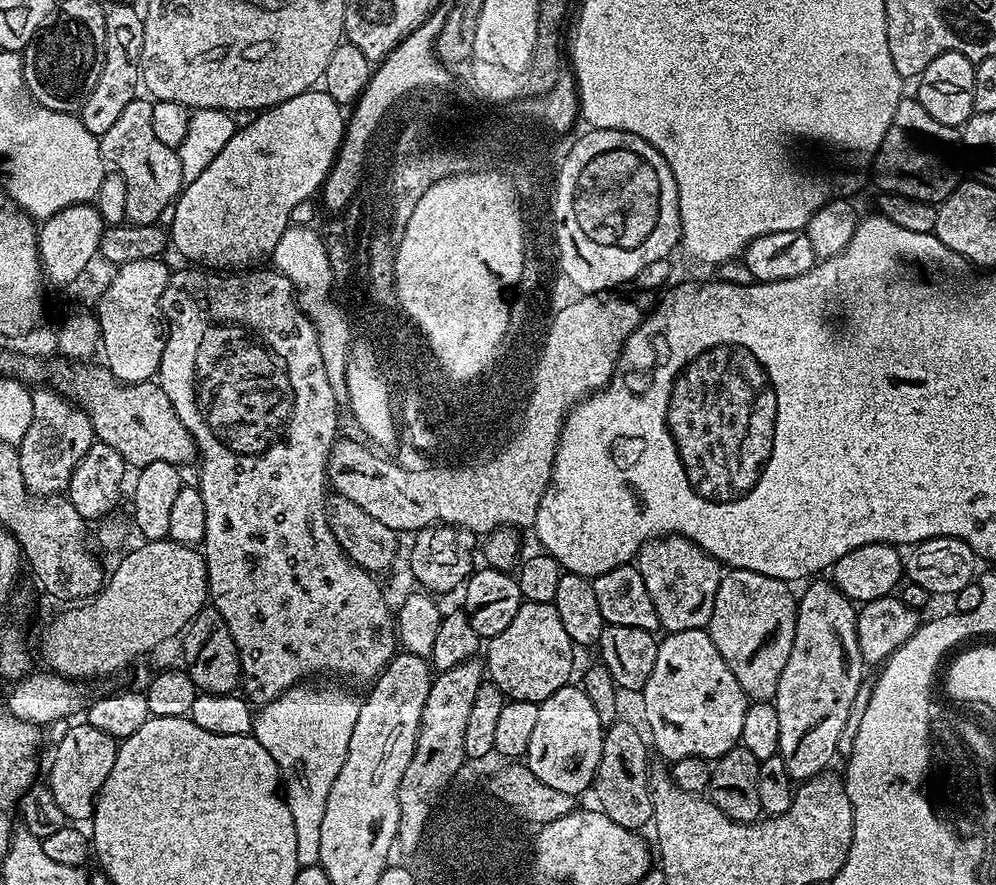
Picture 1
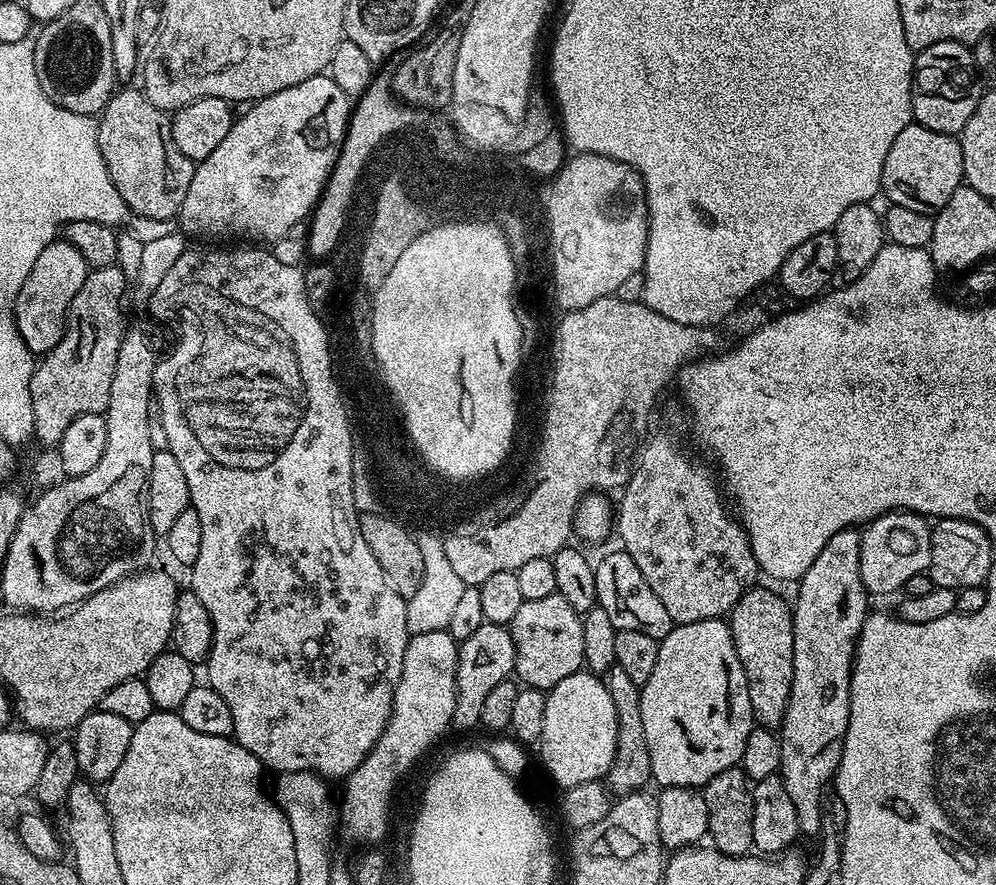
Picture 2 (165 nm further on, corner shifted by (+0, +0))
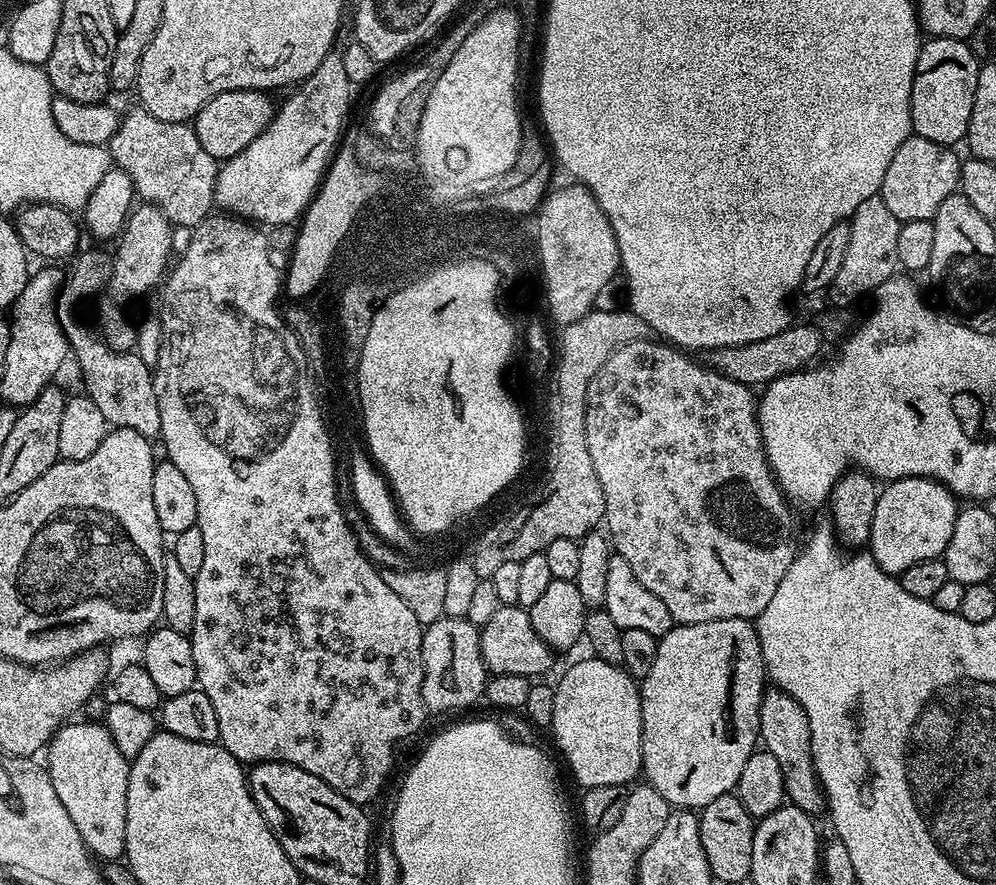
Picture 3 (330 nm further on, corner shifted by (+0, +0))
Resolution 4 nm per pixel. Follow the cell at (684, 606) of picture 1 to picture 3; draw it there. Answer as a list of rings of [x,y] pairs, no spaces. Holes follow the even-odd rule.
[[[656,338],[630,340],[618,350],[614,350],[614,354],[610,354],[610,358],[606,358],[606,362],[600,367],[598,374],[594,374],[586,394],[584,433],[586,434],[586,450],[590,450],[590,462],[594,462],[594,471],[598,473],[598,478],[602,482],[602,494],[606,498],[603,523],[605,525],[608,524],[606,532],[610,537],[611,547],[614,549],[615,555],[626,558],[626,562],[630,562],[630,570],[634,570],[634,575],[638,577],[638,582],[642,582],[642,586],[646,586],[646,590],[650,590],[650,594],[655,594],[658,598],[662,598],[666,610],[670,610],[670,614],[676,624],[718,622],[726,618],[755,621],[756,617],[762,614],[762,610],[766,610],[766,605],[770,603],[770,598],[774,598],[774,590],[778,590],[778,582],[782,582],[782,577],[786,574],[786,570],[790,570],[792,559],[796,557],[798,543],[796,544],[796,524],[792,521],[794,508],[788,497],[784,495],[779,482],[776,481],[776,476],[772,473],[772,467],[768,465],[768,459],[764,453],[764,443],[760,437],[760,427],[756,421],[756,405],[758,400],[754,395],[753,389],[742,382],[734,382],[734,378],[726,378],[721,372],[715,372],[714,369],[708,367],[707,363],[700,361],[699,364],[698,361],[691,360],[688,356],[691,355],[687,351],[681,350],[667,342],[661,342]]]

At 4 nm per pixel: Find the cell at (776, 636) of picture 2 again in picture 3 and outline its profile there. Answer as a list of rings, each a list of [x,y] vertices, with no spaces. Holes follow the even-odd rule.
[[[775,686],[769,687],[760,700],[760,735],[759,743],[763,751],[774,754],[778,766],[782,766],[782,782],[787,803],[798,806],[806,815],[816,818],[819,812],[826,808],[824,789],[820,786],[820,777],[816,775],[814,758],[812,757],[812,743],[810,742],[810,722],[806,718],[806,710],[791,696]]]

